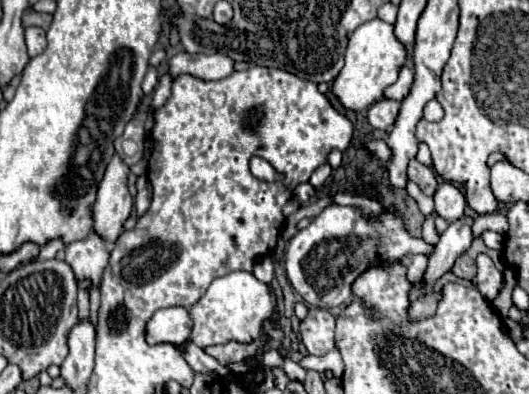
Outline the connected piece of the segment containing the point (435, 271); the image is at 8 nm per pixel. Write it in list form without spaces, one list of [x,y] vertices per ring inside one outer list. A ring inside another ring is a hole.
[[[462,216],[448,224],[448,228],[442,232],[438,244],[434,246],[434,252],[428,256],[428,268],[422,278],[424,288],[432,288],[438,278],[442,278],[446,272],[450,272],[452,264],[460,254],[464,254],[472,244],[472,218]]]

